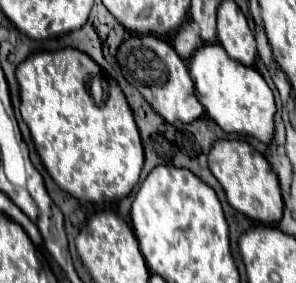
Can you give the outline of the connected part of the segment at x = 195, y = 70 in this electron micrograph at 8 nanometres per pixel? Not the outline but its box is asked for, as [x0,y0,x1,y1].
[190,45,274,143]

